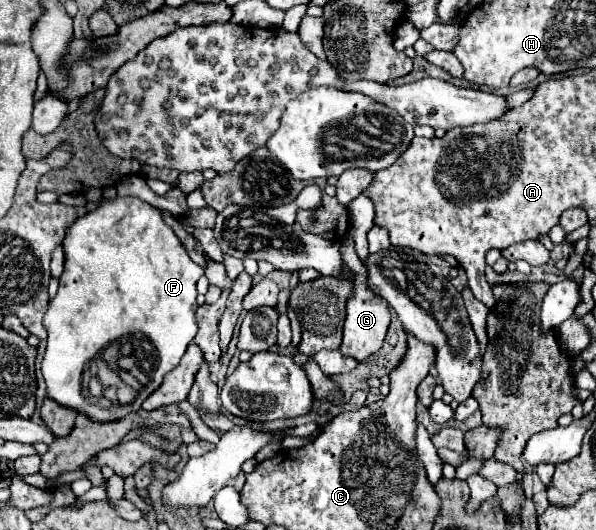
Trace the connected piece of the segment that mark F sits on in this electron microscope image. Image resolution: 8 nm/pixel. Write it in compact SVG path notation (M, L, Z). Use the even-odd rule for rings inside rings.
M128 196L128 198L116 198L108 200L104 198L100 206L82 218L74 220L68 226L66 238L64 238L64 272L60 276L60 288L58 294L50 300L50 308L44 318L44 326L48 330L48 348L42 360L42 374L46 378L48 396L62 406L76 408L78 412L88 414L94 420L106 422L114 418L122 418L128 412L141 408L146 396L150 396L160 384L166 372L174 370L184 356L188 344L196 336L196 282L204 274L204 268L194 264L184 250L182 242L176 238L170 226L164 222L162 210L154 208L152 204ZM142 332L156 348L158 352L158 365L154 372L154 380L149 382L138 393L132 404L112 404L110 408L102 408L82 394L82 372L88 360L92 360L100 348L110 344L112 340L124 336L124 334L136 334Z

